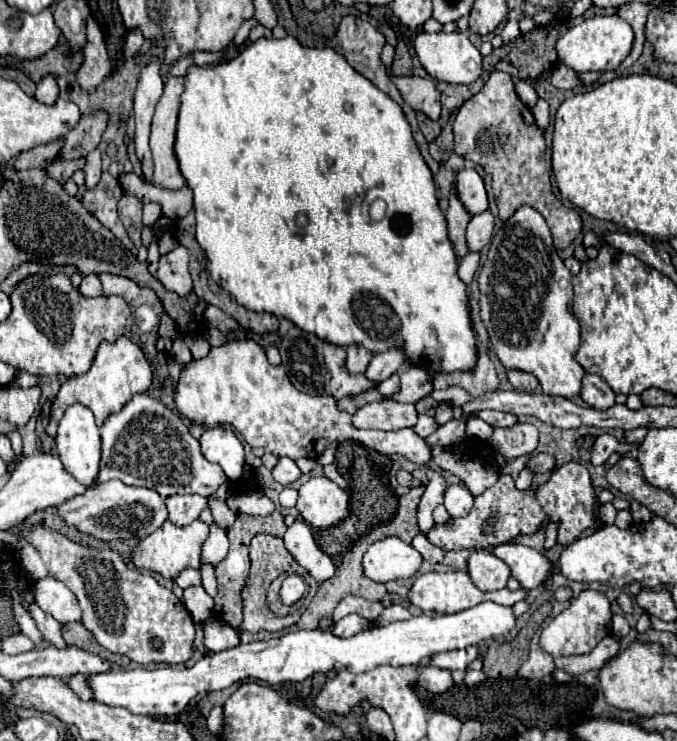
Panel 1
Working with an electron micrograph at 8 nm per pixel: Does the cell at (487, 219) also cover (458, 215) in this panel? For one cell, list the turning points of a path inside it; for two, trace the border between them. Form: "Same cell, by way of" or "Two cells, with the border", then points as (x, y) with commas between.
Two cells, with the border (469, 251), (469, 248), (466, 244), (465, 233), (468, 224), (470, 223), (471, 215)

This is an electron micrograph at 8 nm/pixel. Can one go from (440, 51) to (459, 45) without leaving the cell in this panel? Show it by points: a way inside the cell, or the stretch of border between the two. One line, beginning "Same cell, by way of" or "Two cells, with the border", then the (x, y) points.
Same cell, by way of (449, 51)

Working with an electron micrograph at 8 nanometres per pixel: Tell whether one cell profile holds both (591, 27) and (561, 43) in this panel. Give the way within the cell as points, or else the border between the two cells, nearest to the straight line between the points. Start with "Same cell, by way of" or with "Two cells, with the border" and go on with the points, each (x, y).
Same cell, by way of (585, 43), (566, 39)

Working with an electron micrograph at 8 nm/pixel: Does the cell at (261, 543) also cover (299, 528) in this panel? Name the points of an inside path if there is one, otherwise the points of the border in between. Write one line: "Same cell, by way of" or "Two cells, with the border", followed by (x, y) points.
Two cells, with the border (283, 538), (286, 550), (319, 583)

